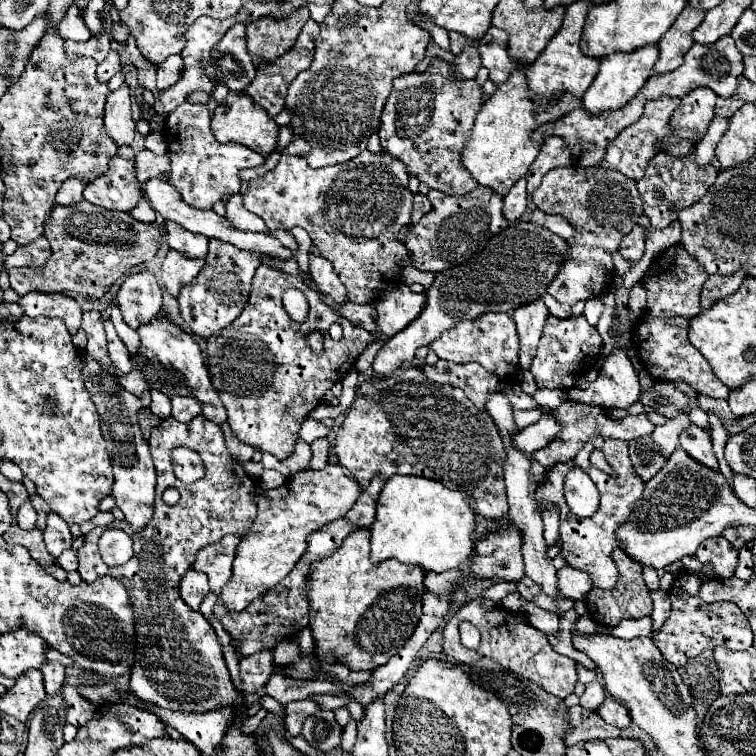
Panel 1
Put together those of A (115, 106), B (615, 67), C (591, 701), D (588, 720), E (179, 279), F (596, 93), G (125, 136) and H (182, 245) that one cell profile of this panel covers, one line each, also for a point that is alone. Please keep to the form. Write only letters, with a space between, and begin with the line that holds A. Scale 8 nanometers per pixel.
A G
B F
C
D
E
H

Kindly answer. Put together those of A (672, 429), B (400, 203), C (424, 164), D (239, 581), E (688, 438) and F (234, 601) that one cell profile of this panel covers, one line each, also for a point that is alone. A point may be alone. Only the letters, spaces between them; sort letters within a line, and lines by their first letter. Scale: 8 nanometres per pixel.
A
B
C
D F
E

